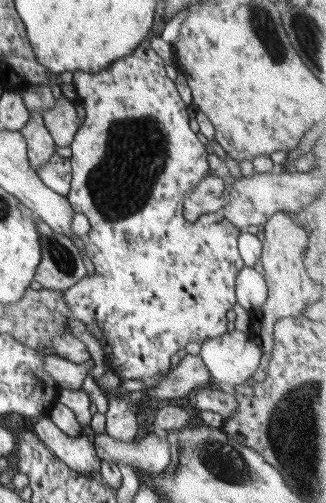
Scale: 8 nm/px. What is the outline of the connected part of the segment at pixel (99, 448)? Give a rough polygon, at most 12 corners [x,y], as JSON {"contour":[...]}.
{"contour":[[150,432],[134,443],[95,433],[96,455],[144,473],[164,472],[173,448]]}

